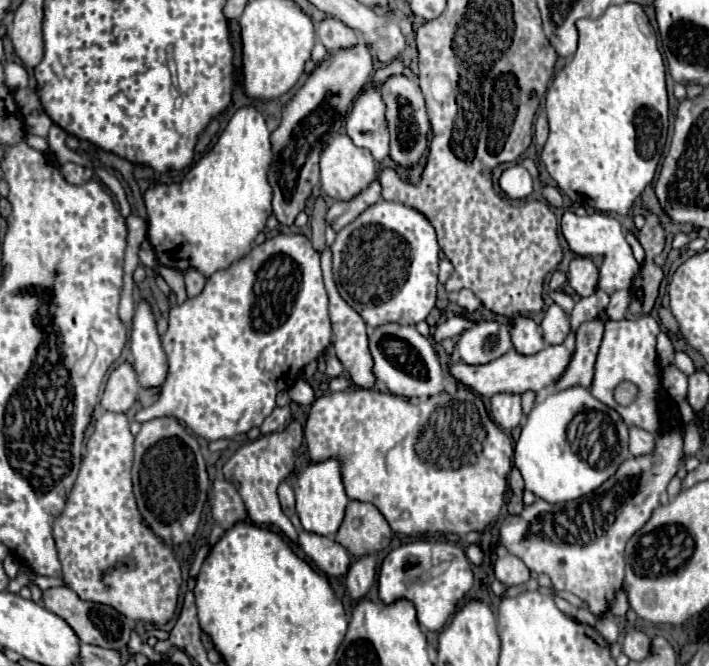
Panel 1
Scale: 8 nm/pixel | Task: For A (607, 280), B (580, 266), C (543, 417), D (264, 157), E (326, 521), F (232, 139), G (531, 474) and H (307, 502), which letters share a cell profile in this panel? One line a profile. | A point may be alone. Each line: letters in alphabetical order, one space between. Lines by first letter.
A
B
C G
D F
E H

